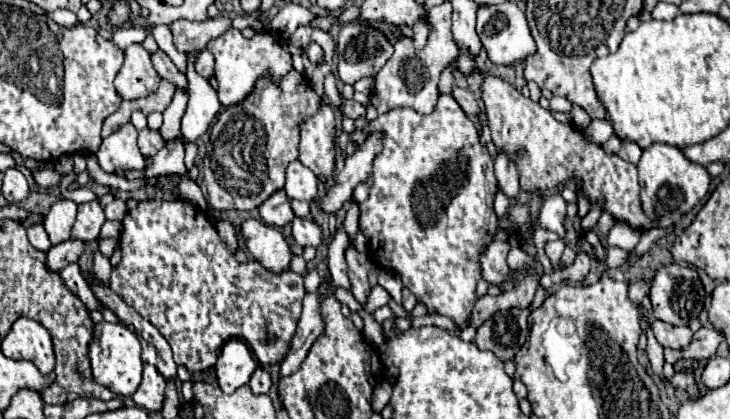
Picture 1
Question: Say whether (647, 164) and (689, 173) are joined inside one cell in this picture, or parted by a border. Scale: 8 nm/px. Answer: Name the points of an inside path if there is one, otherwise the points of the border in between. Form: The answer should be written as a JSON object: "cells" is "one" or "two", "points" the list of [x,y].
{"cells":"one","points":[[668,174]]}

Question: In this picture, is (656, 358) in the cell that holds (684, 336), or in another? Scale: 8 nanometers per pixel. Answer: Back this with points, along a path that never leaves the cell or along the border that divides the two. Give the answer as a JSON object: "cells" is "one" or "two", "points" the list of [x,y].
{"cells":"two","points":[[651,325],[653,334],[655,335],[657,342],[659,342],[659,344],[661,344],[661,346],[663,346],[664,349]]}

